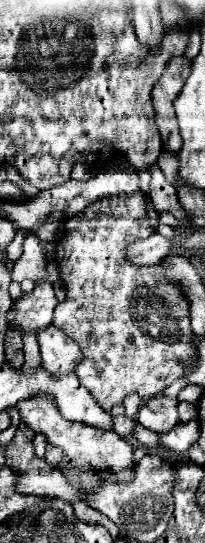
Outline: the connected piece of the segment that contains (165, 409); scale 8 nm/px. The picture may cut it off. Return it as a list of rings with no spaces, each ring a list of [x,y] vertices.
[[[156,396],[146,400],[138,412],[138,422],[158,434],[172,430],[178,424],[178,398]]]

